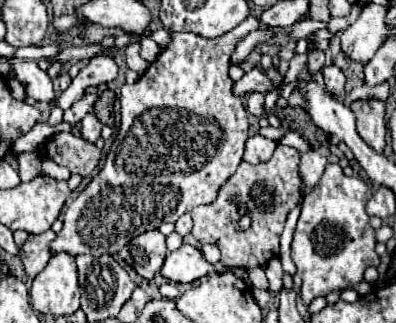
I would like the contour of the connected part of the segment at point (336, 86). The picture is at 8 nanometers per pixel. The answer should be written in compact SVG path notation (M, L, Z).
M325 65L321 69L321 73L323 73L323 79L325 79L327 91L331 91L335 97L343 97L345 95L345 91L343 91L343 85L345 85L343 71L337 65Z

